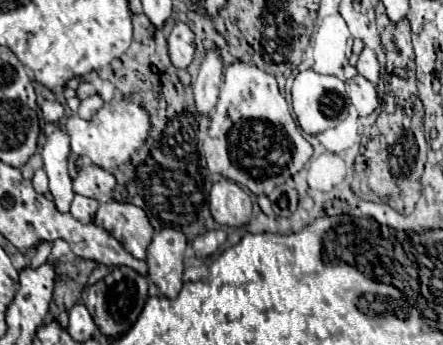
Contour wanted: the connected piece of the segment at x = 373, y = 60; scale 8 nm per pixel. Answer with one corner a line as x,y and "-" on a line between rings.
363,48
363,52
359,54
359,60
357,60
355,68
369,82
377,84
377,80
379,80
379,62
377,62
377,56
375,56
375,52
371,48

